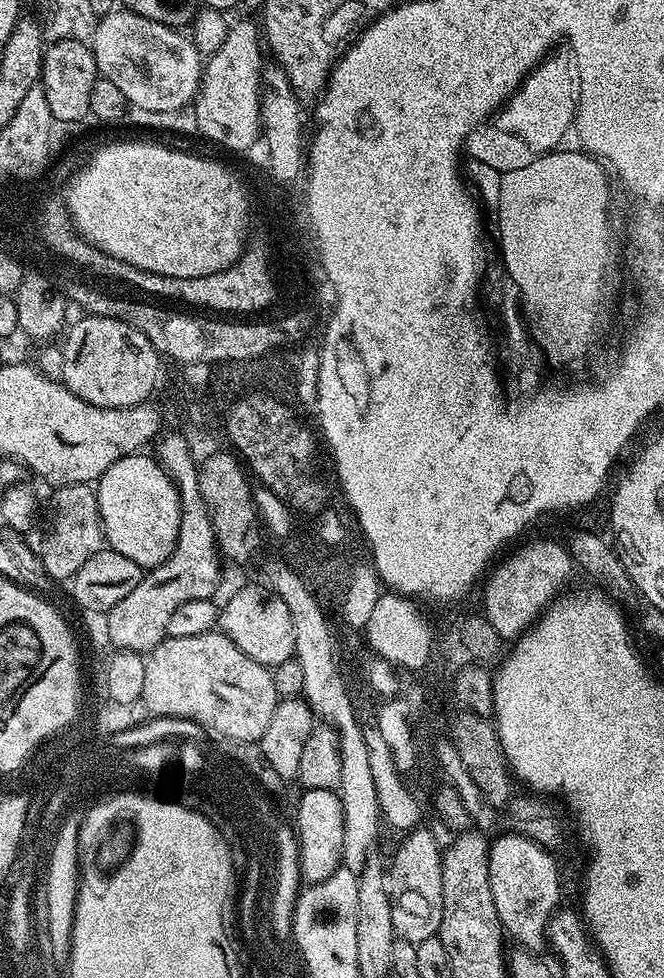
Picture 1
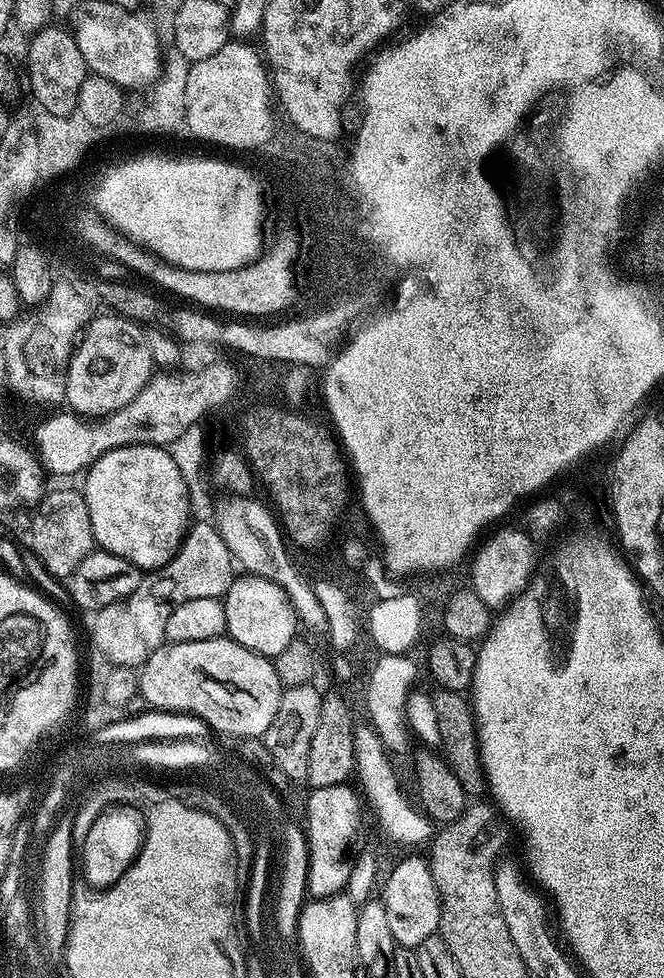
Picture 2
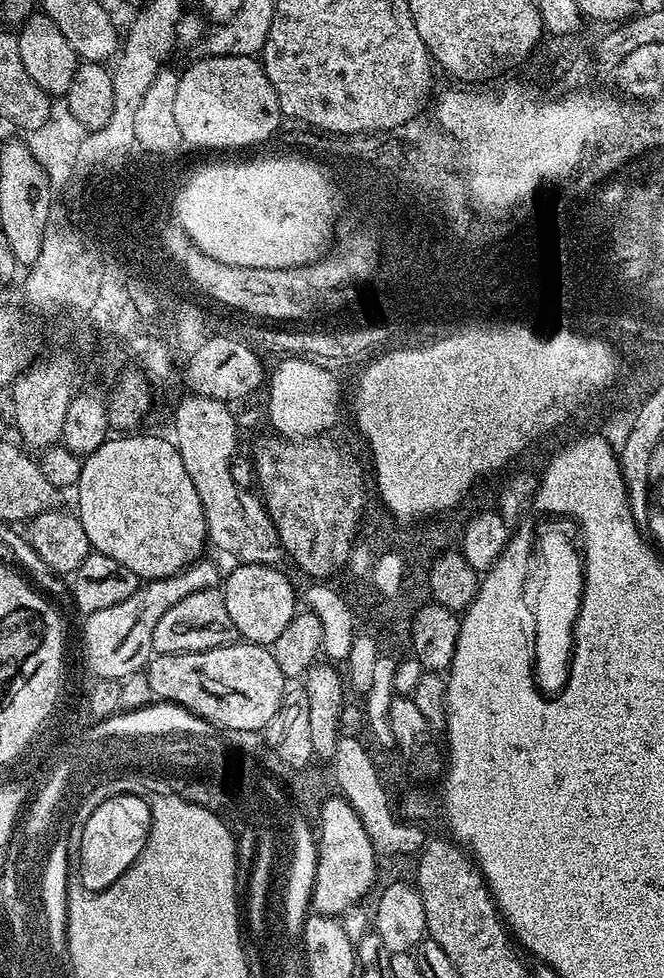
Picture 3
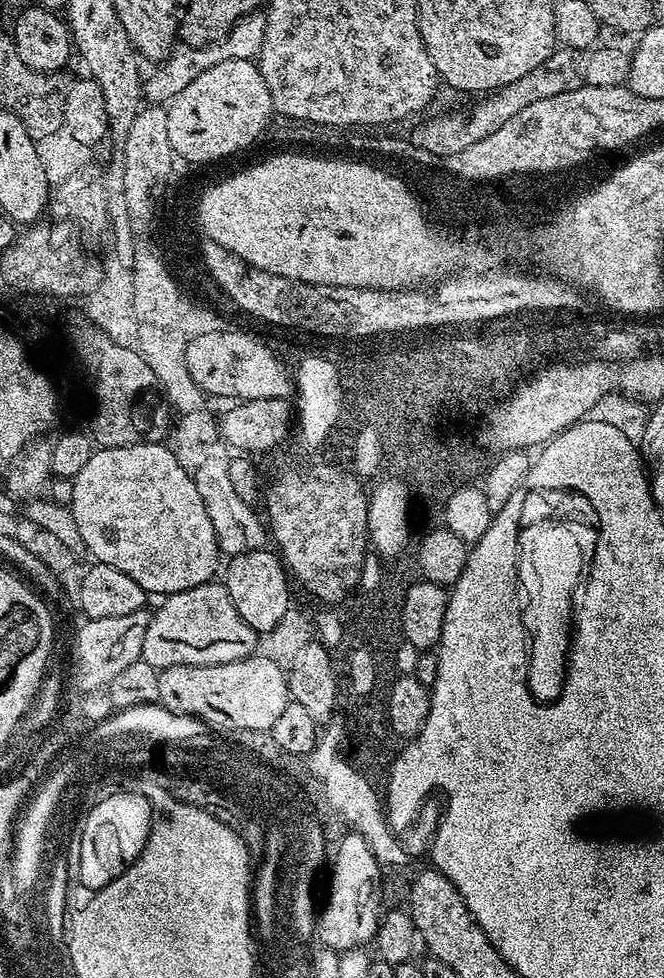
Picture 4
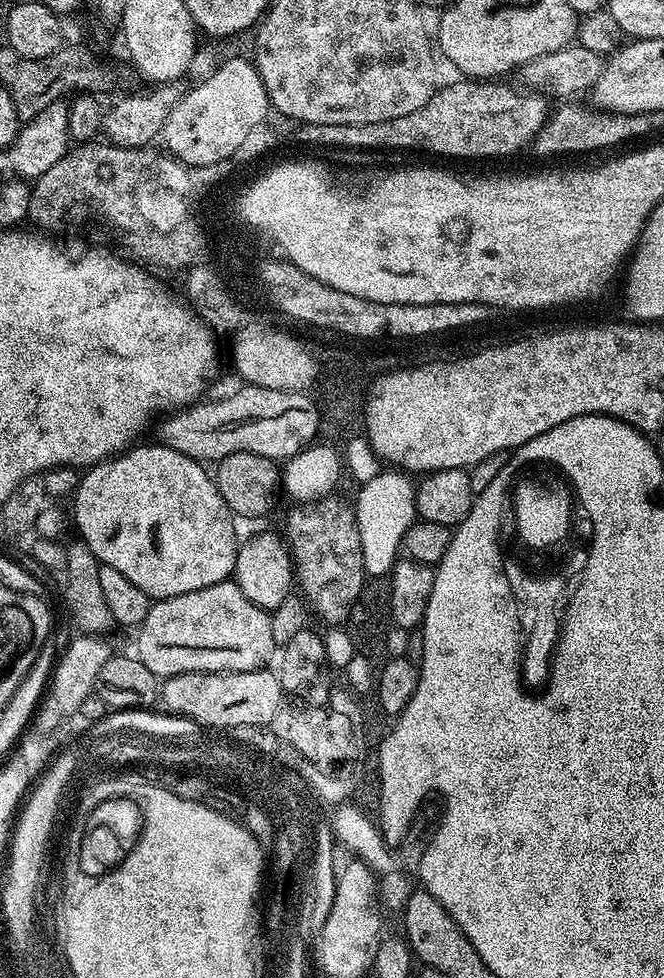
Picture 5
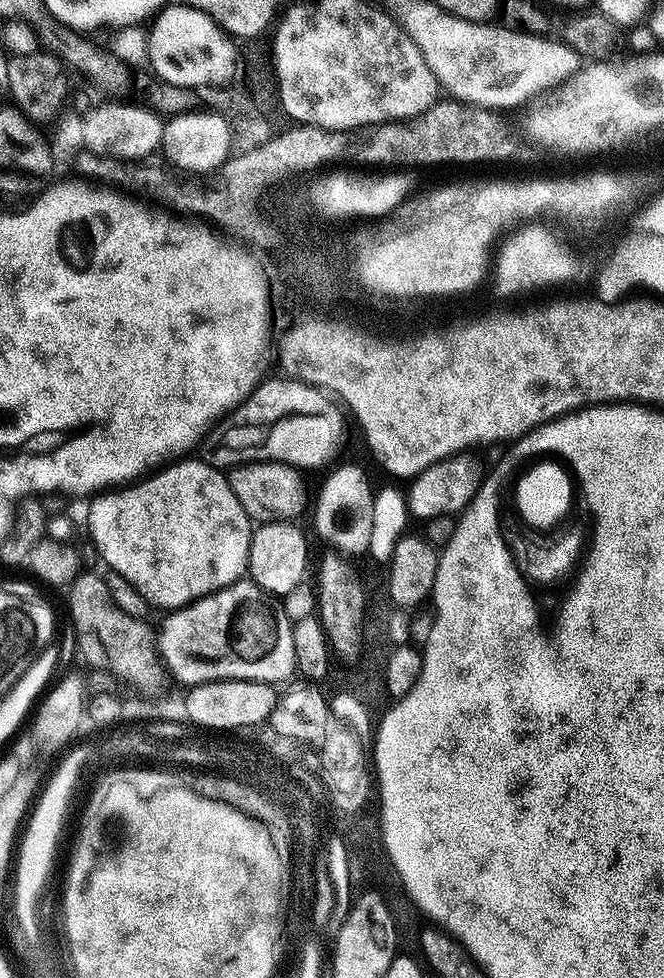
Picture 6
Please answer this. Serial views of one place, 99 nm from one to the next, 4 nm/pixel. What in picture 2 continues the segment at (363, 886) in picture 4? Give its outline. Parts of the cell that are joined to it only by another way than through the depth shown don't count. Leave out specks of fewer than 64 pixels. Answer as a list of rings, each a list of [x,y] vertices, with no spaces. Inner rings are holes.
[[[347,783],[339,784],[338,786],[322,786],[321,788],[312,788],[308,792],[307,813],[306,813],[306,837],[308,846],[308,877],[307,877],[307,895],[312,898],[323,898],[326,896],[335,896],[343,893],[346,889],[348,879],[350,878],[352,865],[354,861],[354,853],[352,854],[352,847],[356,844],[356,839],[360,836],[360,804],[362,808],[362,800],[358,795],[355,787],[348,788]]]

